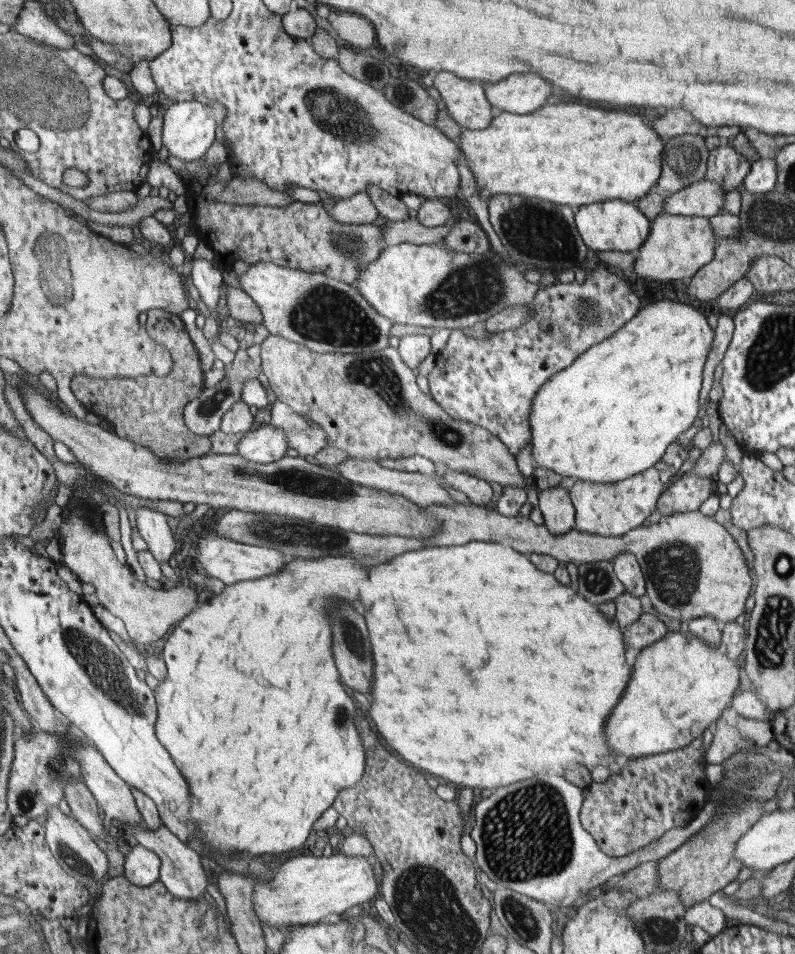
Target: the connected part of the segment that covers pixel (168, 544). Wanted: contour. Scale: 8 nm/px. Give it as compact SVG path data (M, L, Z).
M152 508L135 511L136 528L146 541L147 549L154 555L158 563L168 562L176 548L172 530L167 524L168 517Z

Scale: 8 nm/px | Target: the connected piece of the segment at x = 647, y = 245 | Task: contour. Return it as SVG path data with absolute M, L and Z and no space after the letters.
M660 213L652 221L648 240L635 252L636 259L631 275L642 281L664 282L665 284L679 278L689 280L714 258L715 239L716 234L712 232L710 217L674 216L674 214Z

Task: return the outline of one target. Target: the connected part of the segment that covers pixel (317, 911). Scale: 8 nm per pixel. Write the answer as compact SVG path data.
M344 853L322 858L304 855L293 857L276 869L272 879L254 885L254 912L261 924L281 932L302 924L317 923L327 914L352 914L360 904L371 906L376 893L380 892L374 877L375 863L376 860L368 857L346 856Z

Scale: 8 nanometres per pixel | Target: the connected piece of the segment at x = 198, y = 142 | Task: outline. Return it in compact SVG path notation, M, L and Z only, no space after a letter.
M188 100L173 103L163 115L162 142L169 156L176 156L184 162L202 159L216 141L216 128L222 127L225 121L225 109L217 102L211 107L203 105L199 100Z

